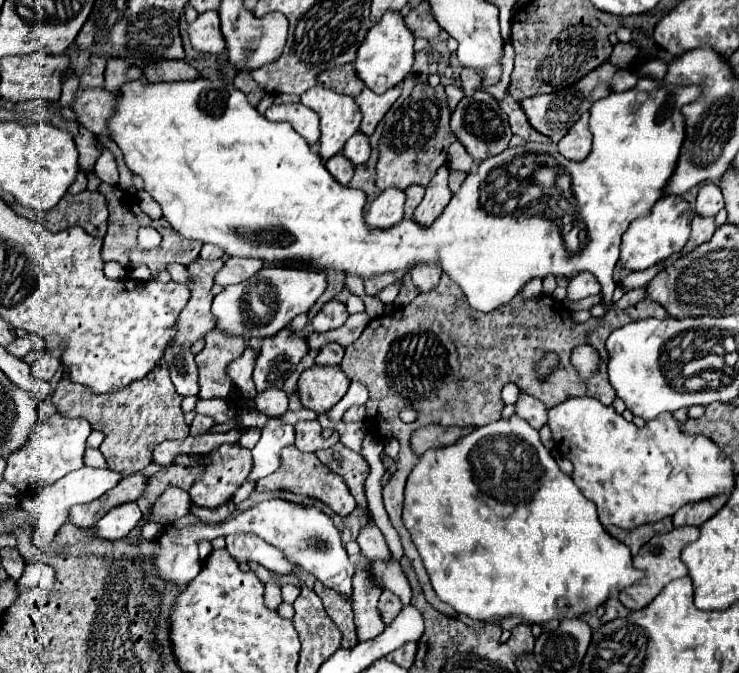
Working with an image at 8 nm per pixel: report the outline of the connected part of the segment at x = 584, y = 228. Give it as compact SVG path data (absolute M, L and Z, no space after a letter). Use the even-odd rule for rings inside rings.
M644 77L638 81L636 89L630 89L630 91L624 91L624 93L610 93L608 97L604 97L602 101L596 101L592 107L590 107L589 113L589 129L594 137L594 145L588 159L582 161L582 163L574 163L574 161L568 161L564 159L556 145L550 143L550 145L542 145L542 143L526 143L526 145L520 145L520 147L514 147L514 149L506 149L504 153L496 155L496 157L490 157L486 161L482 161L478 165L478 169L474 173L470 173L466 177L466 181L462 183L462 189L450 199L450 203L446 205L446 211L430 225L430 227L422 227L418 223L414 223L412 219L402 219L398 225L390 227L388 231L384 229L368 229L366 227L366 221L364 221L364 205L366 205L366 195L360 191L360 189L350 189L350 187L344 187L344 185L338 185L332 175L328 173L328 169L324 167L324 161L314 153L310 151L310 147L306 145L306 141L296 133L292 131L290 123L272 123L268 121L264 115L260 115L246 99L246 95L238 89L234 89L234 85L222 81L222 79L216 79L216 81L210 81L210 79L196 79L196 81L174 81L174 83L126 83L126 87L122 87L122 91L118 93L116 97L116 109L114 109L114 117L108 119L108 131L110 131L110 137L112 141L122 149L124 153L124 163L126 167L134 173L134 175L140 175L144 179L144 189L152 195L152 199L162 207L162 215L164 219L172 225L174 231L182 233L184 237L188 239L198 239L202 243L214 243L218 245L220 249L226 251L226 255L230 257L254 257L254 259L262 259L262 261L302 261L302 263L312 263L312 265L318 265L318 267L332 267L332 269L340 269L344 273L350 273L350 275L358 275L362 279L368 279L368 277L376 277L376 275L382 275L386 271L398 271L398 269L404 269L406 265L416 265L416 263L440 263L442 271L446 271L452 281L456 281L464 295L468 297L468 303L472 309L478 309L478 311L494 311L496 307L500 305L506 305L530 279L534 277L546 277L546 275L562 275L562 277L568 277L568 275L576 275L576 273L582 273L582 271L588 271L592 273L600 283L602 283L602 289L604 289L604 301L608 304L612 303L612 296L614 293L614 287L616 287L616 281L614 281L614 267L618 263L618 255L620 255L620 241L622 241L622 235L624 231L628 229L628 225L636 219L636 217L644 217L650 213L652 205L664 195L664 185L668 183L670 175L674 173L674 167L676 167L676 161L678 161L678 155L680 155L680 147L682 147L682 141L684 141L684 117L680 113L682 105L694 101L700 97L700 89L698 87L676 87L676 85L662 85L658 89L658 83ZM548 159L554 159L556 167L560 169L558 173L568 173L570 177L570 191L556 191L556 189L548 189L544 191L542 195L542 201L548 203L548 201L564 201L564 209L536 209L536 179L534 179L534 171L542 165L550 165ZM262 229L282 229L284 231L284 239L278 241L278 243L264 243L264 245L254 245L252 243L252 237L256 233L262 233ZM562 231L580 231L578 235L578 245L574 247L574 251L570 251L566 247L566 241L564 241L564 235Z

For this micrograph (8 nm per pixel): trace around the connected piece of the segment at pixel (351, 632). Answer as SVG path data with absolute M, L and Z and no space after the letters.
M316 581L314 591L318 593L318 597L324 603L324 609L328 613L328 617L336 623L336 627L342 631L342 647L350 649L358 643L356 639L356 627L354 627L354 613L350 603L346 603L336 591L326 589L320 581Z

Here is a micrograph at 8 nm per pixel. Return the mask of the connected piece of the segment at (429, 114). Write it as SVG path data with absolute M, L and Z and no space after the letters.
M428 83L416 85L410 97L384 123L382 137L378 141L378 163L376 163L378 191L390 187L406 191L410 185L428 187L438 167L446 163L448 147L454 141L456 135L450 131L450 113L446 107L444 87L442 85L430 87Z

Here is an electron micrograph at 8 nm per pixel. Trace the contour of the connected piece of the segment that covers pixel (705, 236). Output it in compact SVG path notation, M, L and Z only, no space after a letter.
M696 215L694 221L692 221L692 235L690 235L690 239L688 239L688 243L686 243L686 247L684 247L682 253L686 255L694 247L710 241L710 237L714 235L714 231L716 231L714 217L700 217L700 215Z

